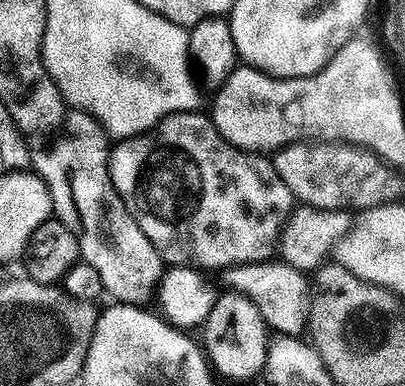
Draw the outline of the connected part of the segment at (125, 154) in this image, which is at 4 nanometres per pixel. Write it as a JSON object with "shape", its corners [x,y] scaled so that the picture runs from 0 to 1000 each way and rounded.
{"shape":[[[481,285],[422,295],[402,306],[390,321],[380,321],[360,342],[333,347],[326,358],[294,360],[274,381],[267,402],[267,451],[277,461],[277,484],[286,490],[291,508],[306,523],[306,536],[326,552],[341,591],[351,591],[360,622],[370,622],[370,632],[380,632],[380,642],[395,655],[398,671],[417,692],[467,689],[481,692],[496,705],[521,705],[519,699],[551,705],[565,689],[595,689],[620,679],[659,679],[684,655],[691,601],[701,593],[701,580],[726,541],[726,516],[716,487],[706,487],[706,477],[696,477],[696,466],[681,438],[672,433],[669,417],[640,396],[593,389],[585,378],[570,378],[536,342],[521,303],[511,293]]]}

